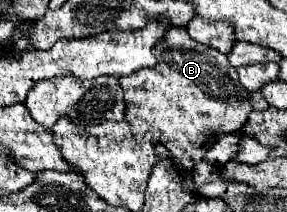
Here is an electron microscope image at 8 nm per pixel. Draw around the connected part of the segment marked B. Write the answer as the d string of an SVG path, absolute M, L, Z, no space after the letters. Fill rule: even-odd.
M183 27L169 29L153 47L157 65L139 69L133 75L119 77L125 93L125 121L133 133L159 129L167 151L181 161L185 169L193 169L207 149L209 141L241 129L253 107L249 105L249 91L241 89L235 67L229 59L207 45L193 41Z

